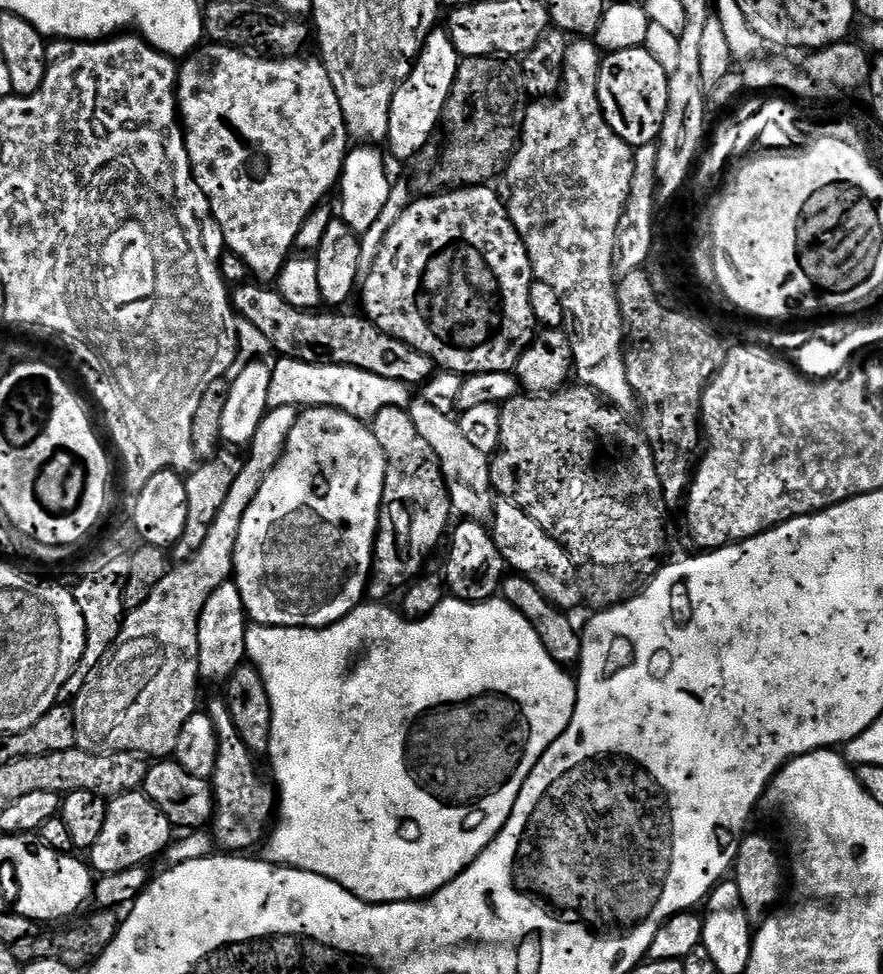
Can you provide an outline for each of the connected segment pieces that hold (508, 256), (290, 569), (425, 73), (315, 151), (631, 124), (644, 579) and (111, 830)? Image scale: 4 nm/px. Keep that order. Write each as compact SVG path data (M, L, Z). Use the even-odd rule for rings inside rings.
M481 186L478 188L453 188L451 190L440 190L435 194L428 195L432 196L424 196L421 200L420 197L413 199L412 203L406 206L406 210L402 210L402 216L398 218L398 222L394 222L394 226L390 226L390 230L387 231L386 238L382 238L382 246L378 250L378 256L374 258L374 262L363 273L362 283L358 288L358 300L360 296L360 304L364 307L364 309L362 309L363 315L374 326L378 326L378 330L382 330L386 334L390 334L394 338L398 338L402 342L406 342L410 346L414 346L414 350L418 350L422 354L426 354L433 362L435 362L437 369L446 372L458 372L465 378L478 374L479 372L512 372L513 369L515 369L516 364L519 362L519 358L523 354L524 349L531 344L534 337L534 329L537 327L538 323L530 310L530 286L532 285L532 281L534 279L532 274L532 263L530 262L530 254L526 250L526 246L522 242L522 238L518 234L518 230L510 218L508 205L502 199L501 193L499 196L499 194L492 189L492 186Z
M305 407L297 415L294 428L290 430L290 436L276 468L270 470L266 482L262 482L262 490L254 494L254 502L250 502L250 510L246 510L246 518L242 518L242 526L238 526L238 542L234 546L232 563L234 582L242 594L244 611L247 612L252 624L269 624L287 628L325 628L346 618L350 610L365 603L368 582L372 575L372 552L376 549L380 503L387 473L388 463L382 446L378 446L378 438L374 438L371 427L365 421L334 407Z
M434 30L426 38L420 57L413 64L408 77L400 83L400 88L394 94L394 102L390 102L390 126L386 141L389 153L392 151L398 159L408 160L431 142L436 127L441 127L444 119L444 108L452 93L461 59L447 31Z
M209 43L201 46L179 65L176 74L176 92L180 119L184 129L184 141L188 157L192 163L192 173L202 186L202 194L210 202L210 210L218 222L224 235L224 247L229 252L238 254L242 262L246 262L249 273L257 281L274 282L280 276L282 266L293 255L296 248L298 230L302 230L302 222L306 222L306 214L310 210L321 207L325 203L324 195L335 189L340 182L340 172L344 168L344 159L350 151L350 137L348 127L342 114L342 106L338 94L334 90L334 82L330 82L330 74L326 70L324 61L319 58L300 60L304 58L268 58L259 60L259 55L248 50L233 48L226 44Z
M643 46L609 52L601 59L598 98L606 122L633 150L656 144L668 109L668 77L670 73Z
M565 386L559 392L543 395L517 394L511 396L509 400L505 400L500 405L500 413L502 414L502 434L500 435L500 446L496 449L491 457L491 480L493 489L503 499L513 500L518 507L530 514L530 518L534 518L542 526L542 530L548 533L567 548L568 553L572 555L581 565L589 564L592 568L604 572L604 576L612 585L608 588L609 605L619 604L641 592L647 584L653 580L662 567L664 556L664 539L667 538L668 532L664 529L664 511L666 505L664 503L664 495L662 494L662 482L658 478L658 470L656 463L652 457L652 448L648 445L648 441L644 439L644 433L639 427L631 428L628 420L621 409L611 405L599 392L595 392L587 386ZM601 436L604 440L613 440L618 447L624 448L624 452L628 457L613 470L612 476L608 472L600 472L600 468L596 465L596 439Z
M143 791L121 792L108 800L106 822L102 835L90 850L90 864L97 873L114 874L118 870L130 870L139 864L147 865L148 860L159 857L173 843L172 823L158 810L158 806Z

